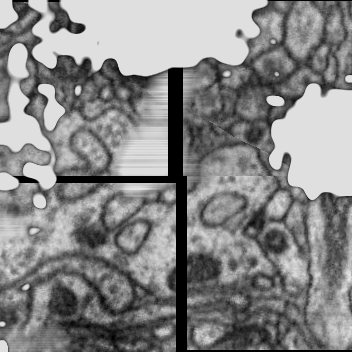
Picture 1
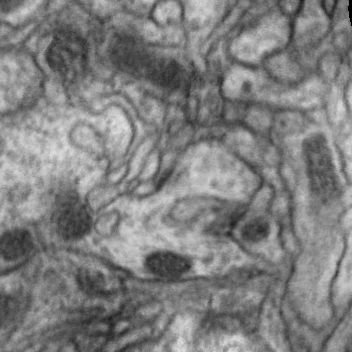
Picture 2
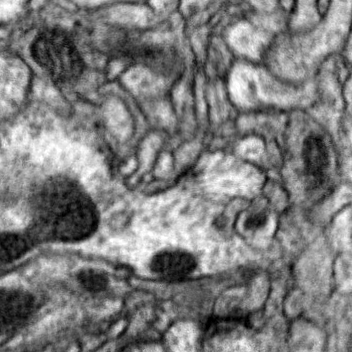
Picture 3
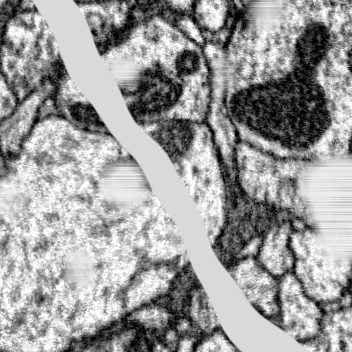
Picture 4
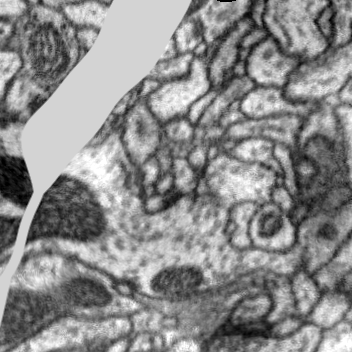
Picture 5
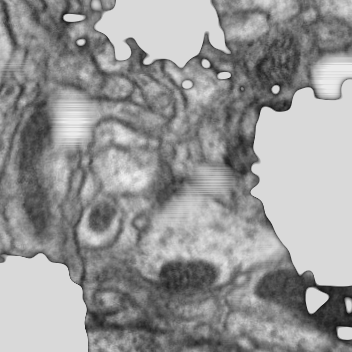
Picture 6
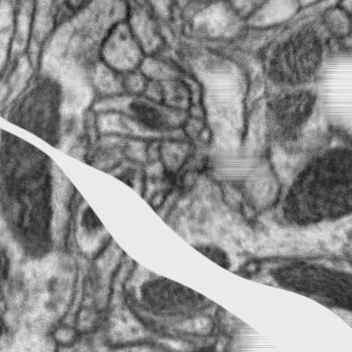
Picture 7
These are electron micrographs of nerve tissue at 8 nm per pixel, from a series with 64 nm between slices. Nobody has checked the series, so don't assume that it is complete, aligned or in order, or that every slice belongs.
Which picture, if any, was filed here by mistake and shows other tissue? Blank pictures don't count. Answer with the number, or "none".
4

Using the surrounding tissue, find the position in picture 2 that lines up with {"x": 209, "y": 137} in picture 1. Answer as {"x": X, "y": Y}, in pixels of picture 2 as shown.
{"x": 186, "y": 132}

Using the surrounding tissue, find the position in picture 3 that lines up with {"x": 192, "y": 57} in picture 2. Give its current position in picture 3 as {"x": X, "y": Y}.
{"x": 191, "y": 42}

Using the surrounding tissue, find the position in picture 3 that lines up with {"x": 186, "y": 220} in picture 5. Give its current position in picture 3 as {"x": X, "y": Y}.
{"x": 174, "y": 209}

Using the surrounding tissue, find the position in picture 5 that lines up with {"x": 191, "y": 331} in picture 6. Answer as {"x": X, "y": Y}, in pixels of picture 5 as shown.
{"x": 169, "y": 341}

